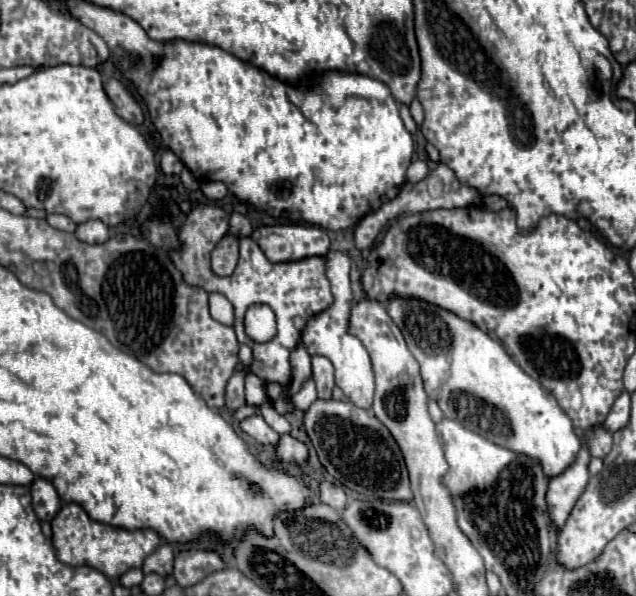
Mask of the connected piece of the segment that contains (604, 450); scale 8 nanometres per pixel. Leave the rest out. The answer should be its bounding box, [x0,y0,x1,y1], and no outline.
[588,427,612,459]

